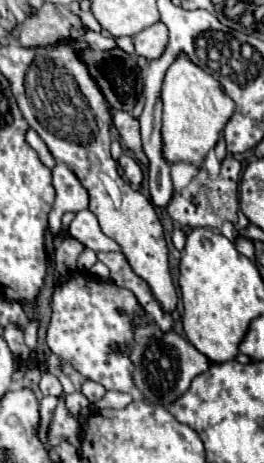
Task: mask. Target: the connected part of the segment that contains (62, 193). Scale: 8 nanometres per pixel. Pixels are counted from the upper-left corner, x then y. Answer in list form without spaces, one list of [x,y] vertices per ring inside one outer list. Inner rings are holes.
[[[56,163],[52,175],[54,175],[56,201],[50,211],[50,233],[54,237],[54,243],[58,243],[62,215],[68,211],[78,213],[82,209],[88,209],[88,191],[80,185],[78,177],[64,163]]]

